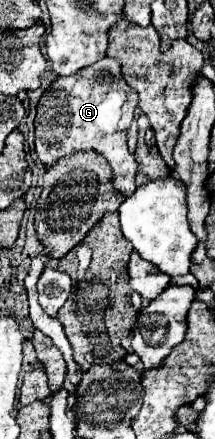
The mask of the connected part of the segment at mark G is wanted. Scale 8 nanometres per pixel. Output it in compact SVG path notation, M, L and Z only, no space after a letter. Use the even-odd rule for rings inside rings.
M103 58L73 76L59 76L41 96L35 116L35 152L45 166L79 150L97 150L113 166L113 184L125 196L135 192L137 162L127 150L127 128L137 108L137 92L123 80L121 64Z

